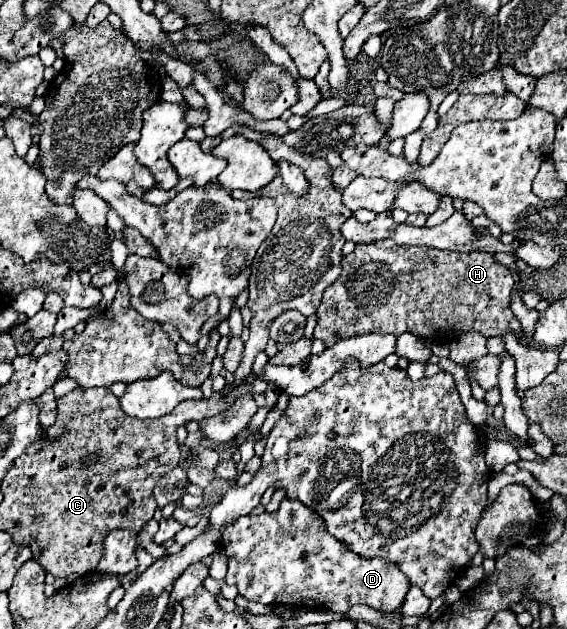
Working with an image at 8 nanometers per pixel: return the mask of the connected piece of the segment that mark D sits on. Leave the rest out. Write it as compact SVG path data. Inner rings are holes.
M283 499L275 513L261 513L261 515L247 515L239 517L235 523L227 525L221 531L219 539L221 549L227 555L229 571L225 577L227 585L237 585L239 595L249 601L257 601L263 605L297 605L297 607L319 607L329 611L347 611L351 605L363 603L377 611L397 611L401 609L405 595L411 587L407 575L395 567L395 563L387 559L363 559L355 555L347 545L339 543L329 531L325 529L323 519L309 509L307 505L291 499Z

